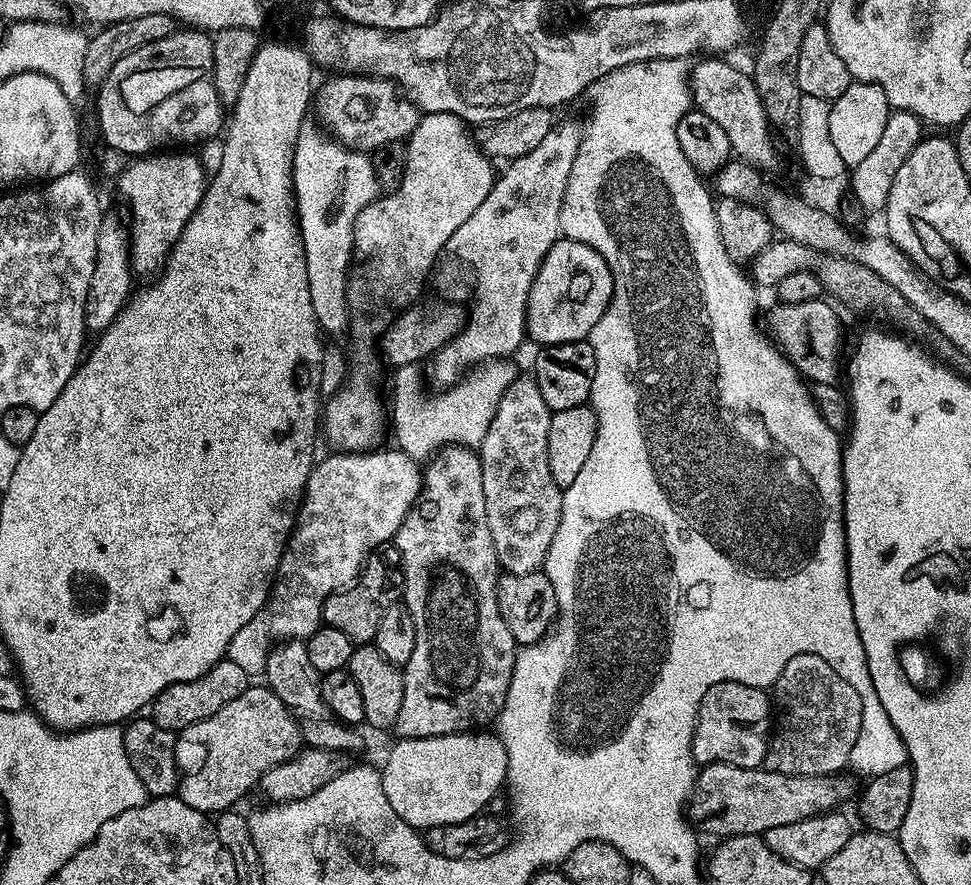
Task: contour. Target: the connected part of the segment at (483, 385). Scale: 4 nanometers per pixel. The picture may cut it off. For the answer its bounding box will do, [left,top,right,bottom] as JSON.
[390,360,516,462]

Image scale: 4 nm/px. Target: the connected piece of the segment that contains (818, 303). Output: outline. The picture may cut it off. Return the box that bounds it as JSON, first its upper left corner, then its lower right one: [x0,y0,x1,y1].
[771,297,842,385]

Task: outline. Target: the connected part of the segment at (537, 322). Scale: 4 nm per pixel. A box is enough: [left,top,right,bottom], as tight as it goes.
[526,238,614,345]

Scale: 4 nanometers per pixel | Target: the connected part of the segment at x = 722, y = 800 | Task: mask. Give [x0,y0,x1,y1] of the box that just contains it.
[686,764,851,838]

